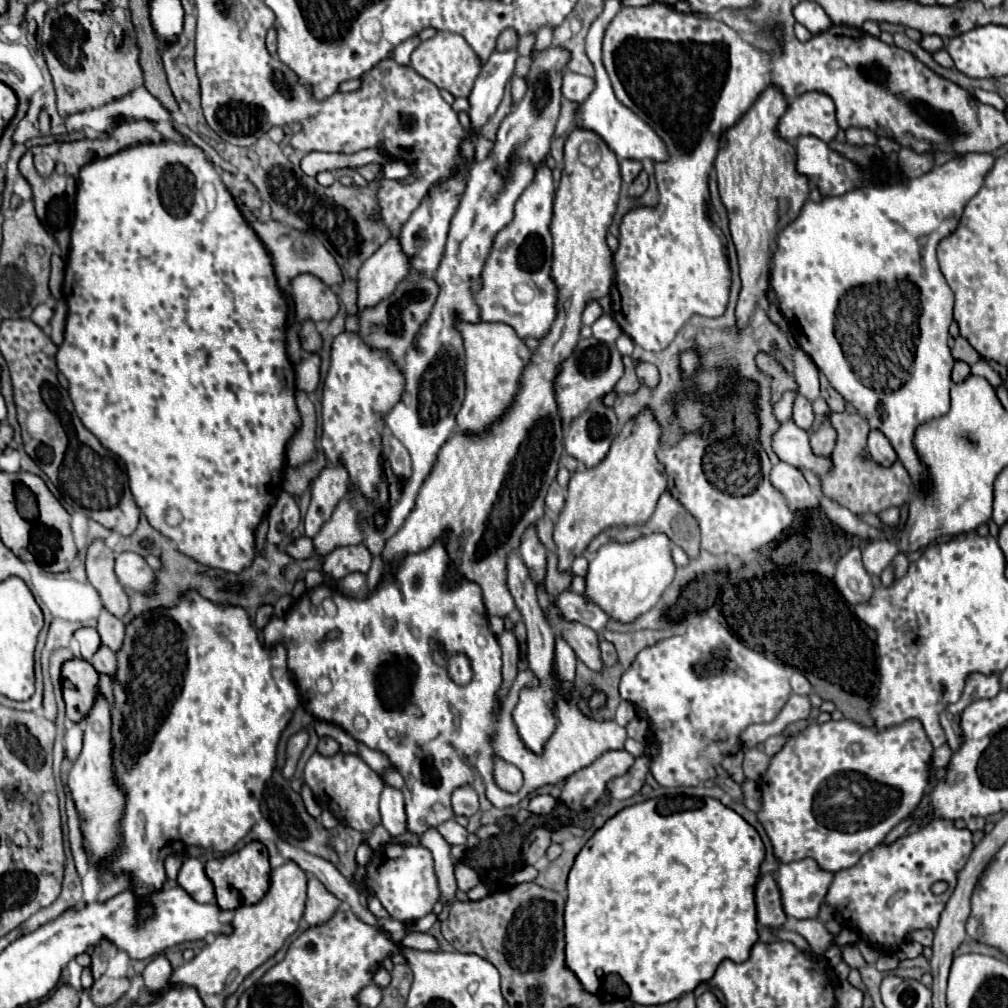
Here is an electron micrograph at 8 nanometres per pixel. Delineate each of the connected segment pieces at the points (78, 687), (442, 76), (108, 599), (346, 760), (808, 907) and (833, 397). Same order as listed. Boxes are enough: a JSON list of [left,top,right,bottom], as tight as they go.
[[62,659,98,721],[412,31,480,97],[86,539,128,617],[304,751,384,831],[776,857,834,919],[820,375,846,413]]

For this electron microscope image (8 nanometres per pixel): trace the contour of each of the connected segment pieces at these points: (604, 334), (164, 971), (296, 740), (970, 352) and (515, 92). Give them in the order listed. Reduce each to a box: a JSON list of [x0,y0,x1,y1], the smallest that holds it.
[[592,315,622,343],[142,955,172,991],[282,729,308,781],[952,337,980,365],[512,77,526,105]]

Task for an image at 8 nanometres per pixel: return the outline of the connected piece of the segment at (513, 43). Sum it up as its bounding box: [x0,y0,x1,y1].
[498,28,518,51]

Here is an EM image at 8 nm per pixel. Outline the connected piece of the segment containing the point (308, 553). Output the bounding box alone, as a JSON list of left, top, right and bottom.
[284,537,312,559]

